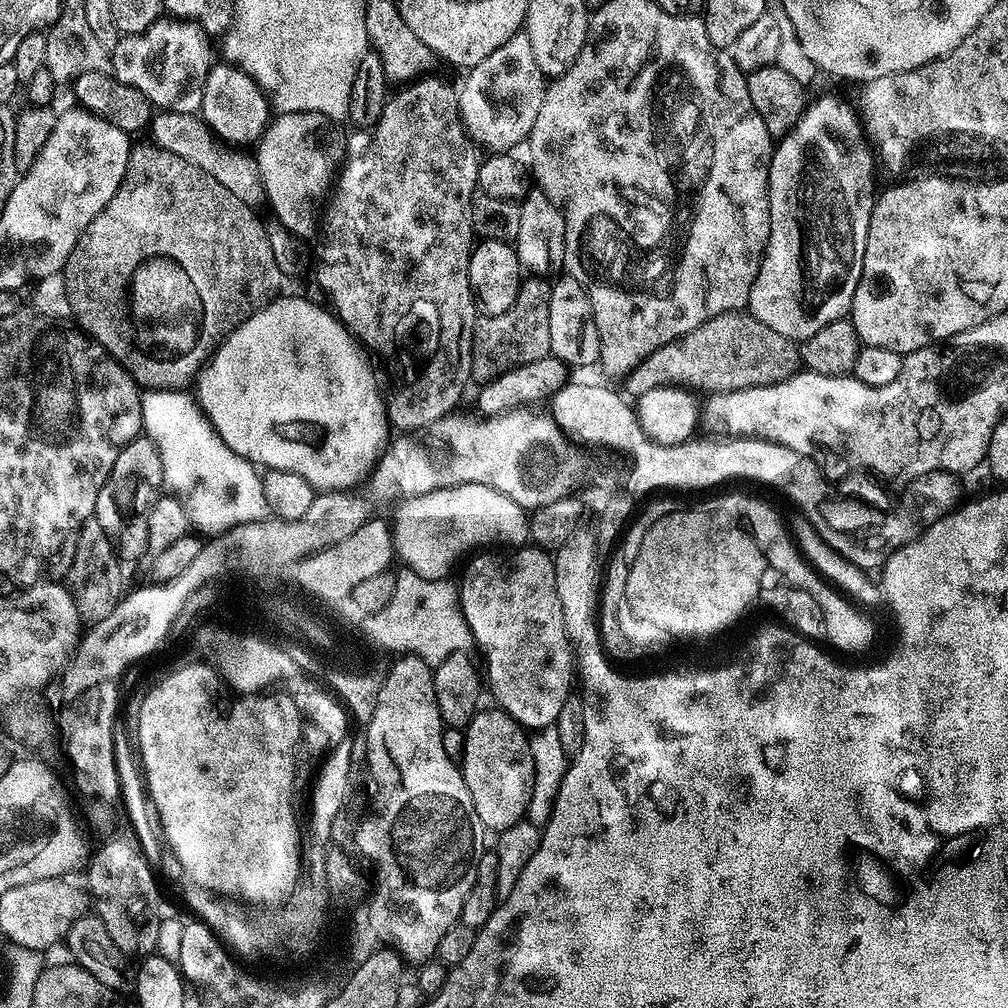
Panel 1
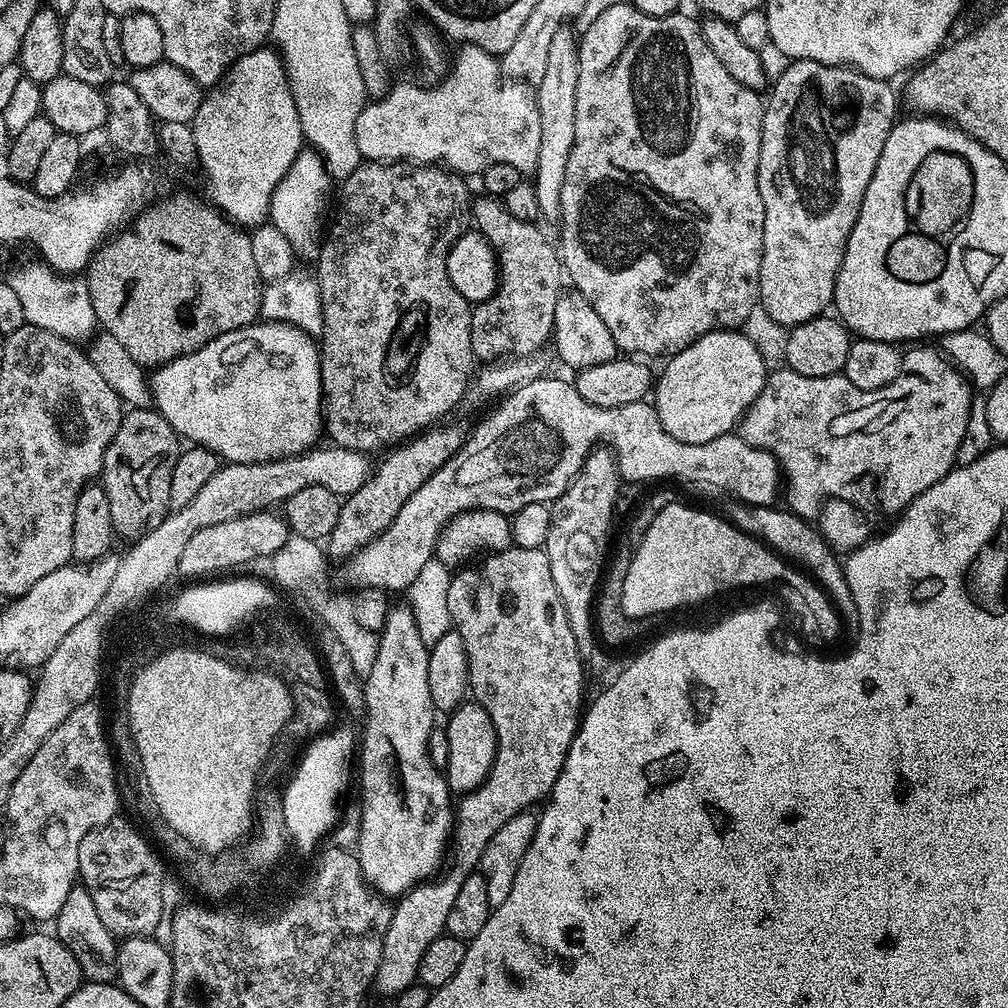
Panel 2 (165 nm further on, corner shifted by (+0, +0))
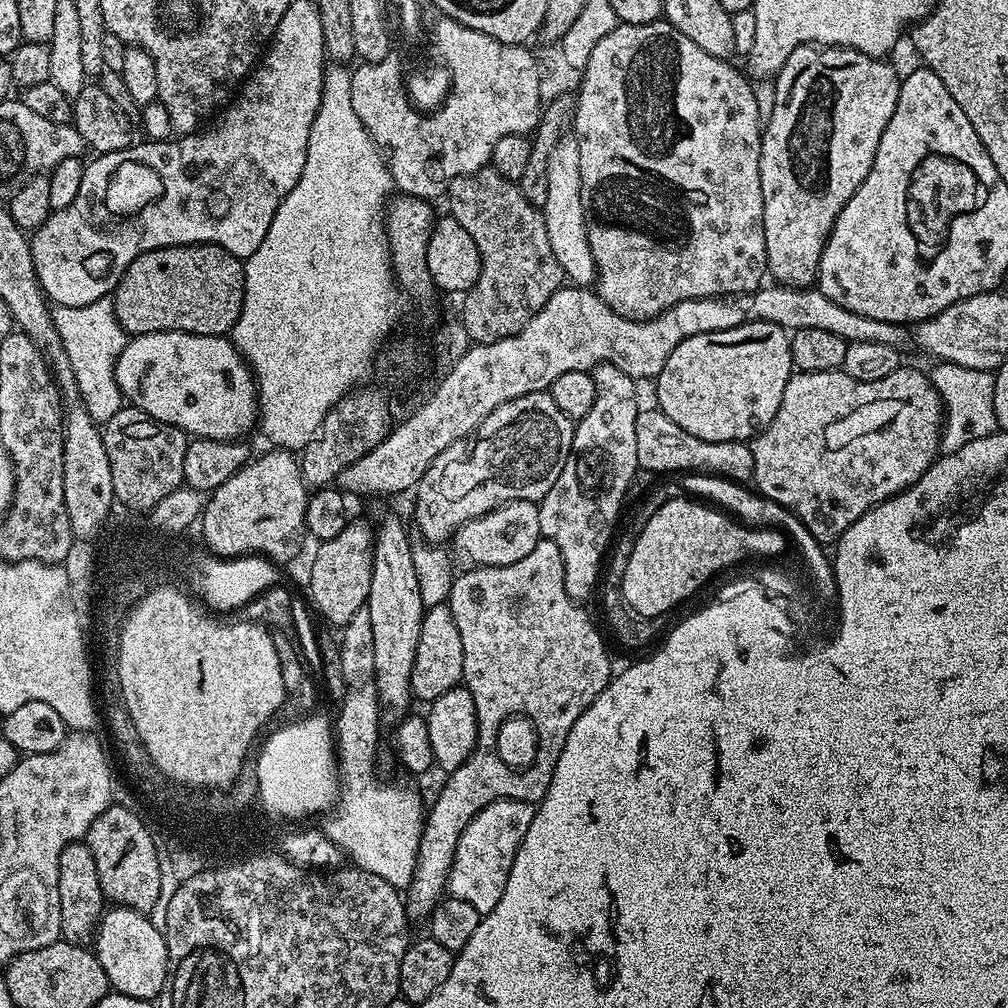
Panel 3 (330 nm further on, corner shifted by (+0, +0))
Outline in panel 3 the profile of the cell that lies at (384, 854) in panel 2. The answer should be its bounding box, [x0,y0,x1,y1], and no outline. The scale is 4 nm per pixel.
[366,516,425,709]

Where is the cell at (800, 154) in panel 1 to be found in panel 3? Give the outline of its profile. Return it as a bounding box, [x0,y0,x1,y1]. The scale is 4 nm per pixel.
[760,46,901,288]

